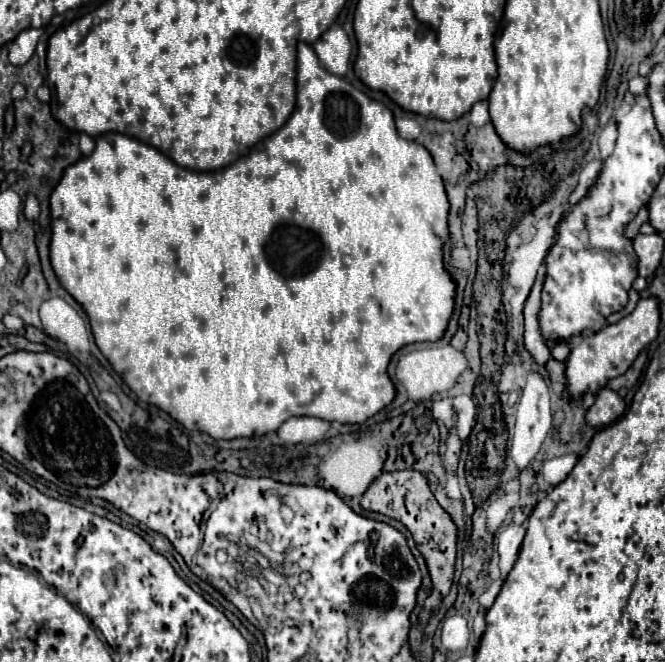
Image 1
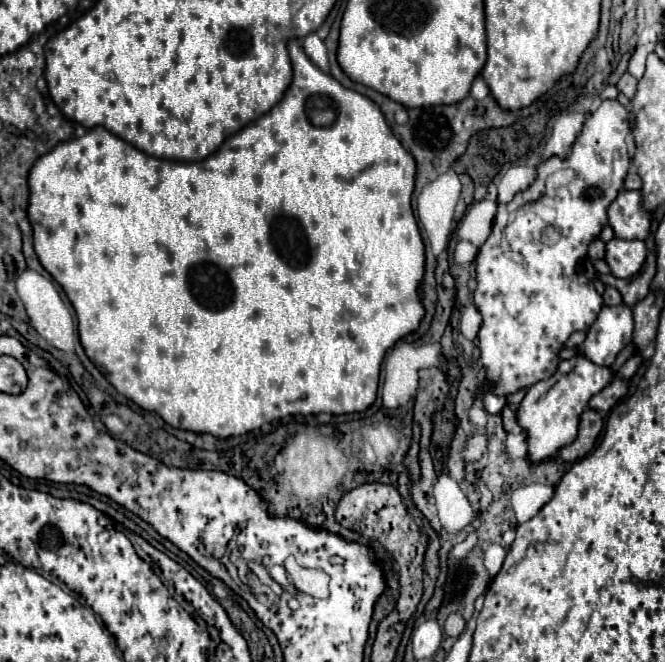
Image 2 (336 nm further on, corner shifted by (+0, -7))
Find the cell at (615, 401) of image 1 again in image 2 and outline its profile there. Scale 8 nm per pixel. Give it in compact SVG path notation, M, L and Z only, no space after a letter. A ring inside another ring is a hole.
M593 408L585 410L583 418L581 418L581 424L579 424L579 434L577 434L575 442L561 448L561 458L567 460L567 462L583 458L595 446L601 430L603 430L601 414Z

